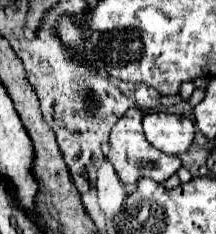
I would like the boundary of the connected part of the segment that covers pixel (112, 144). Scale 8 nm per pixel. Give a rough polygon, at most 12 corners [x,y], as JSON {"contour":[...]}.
{"contour":[[129,110],[111,130],[109,162],[125,186],[163,182],[179,168],[143,134]]}

